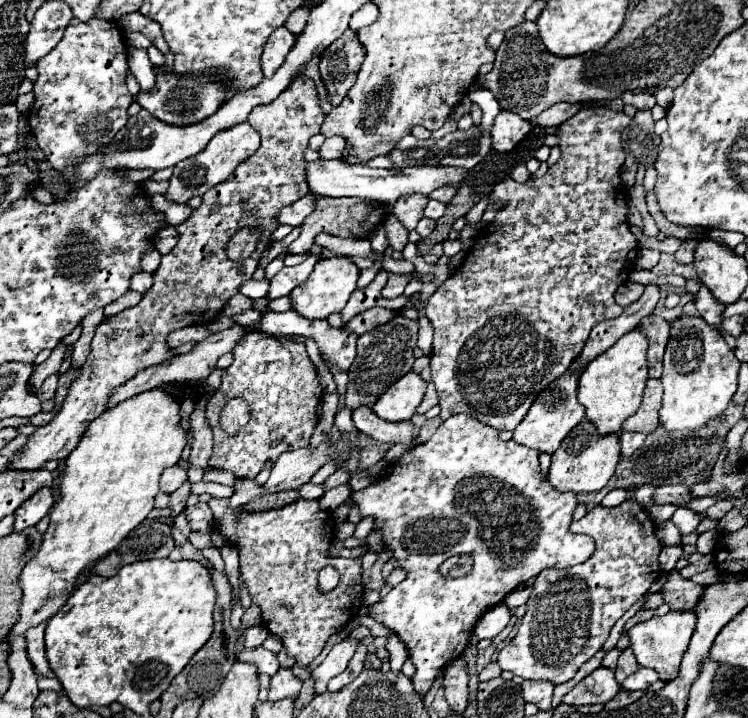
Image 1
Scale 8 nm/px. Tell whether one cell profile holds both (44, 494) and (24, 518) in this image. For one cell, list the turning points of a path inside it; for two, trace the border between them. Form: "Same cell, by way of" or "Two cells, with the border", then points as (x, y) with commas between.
Same cell, by way of (38, 510)

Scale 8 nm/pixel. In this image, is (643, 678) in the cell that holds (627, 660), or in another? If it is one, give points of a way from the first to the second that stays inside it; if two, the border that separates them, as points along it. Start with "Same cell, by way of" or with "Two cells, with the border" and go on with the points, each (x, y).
Two cells, with the border (621, 684), (630, 675), (632, 675), (632, 673), (635, 673), (641, 666)

